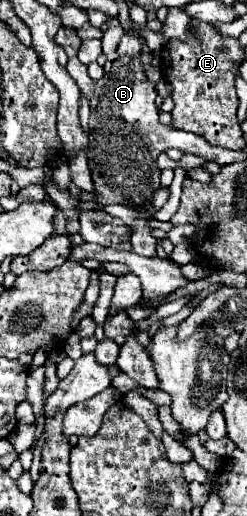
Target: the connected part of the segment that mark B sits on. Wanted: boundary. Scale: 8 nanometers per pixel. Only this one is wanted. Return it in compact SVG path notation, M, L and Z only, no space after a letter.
M77 58L69 60L67 70L91 104L91 120L89 120L91 132L89 132L87 158L89 158L89 168L91 168L91 178L93 178L93 188L95 188L93 200L99 204L121 204L121 206L127 206L133 210L153 208L153 204L151 204L153 194L161 188L161 184L159 184L161 170L157 168L157 156L169 148L179 148L179 150L185 148L187 150L187 144L181 138L201 138L201 136L183 132L183 130L177 130L177 128L171 128L171 126L165 126L159 122L159 110L155 104L157 90L151 82L147 82L139 58L115 60L111 72L105 74L101 80L89 78L87 66L81 64Z

